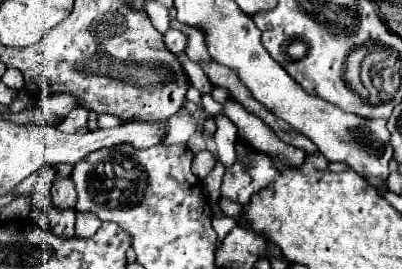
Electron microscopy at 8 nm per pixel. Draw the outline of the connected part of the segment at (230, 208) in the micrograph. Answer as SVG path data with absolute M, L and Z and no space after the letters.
M221 197L219 200L219 206L221 210L223 211L224 215L227 217L233 217L237 221L242 222L241 220L241 212L243 210L243 206L240 204L233 202L231 200L228 200L224 197Z

